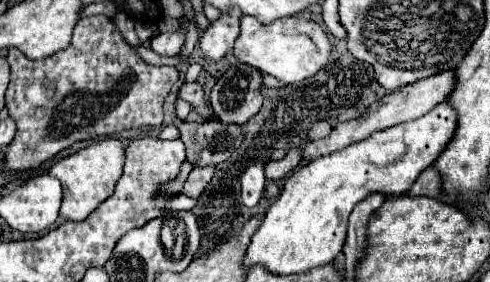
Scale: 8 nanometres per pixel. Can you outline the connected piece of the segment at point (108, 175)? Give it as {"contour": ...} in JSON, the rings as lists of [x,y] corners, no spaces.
{"contour":[[[105,138],[97,140],[87,148],[81,148],[79,152],[63,158],[57,162],[49,174],[57,178],[63,186],[63,202],[59,216],[63,220],[85,220],[109,194],[113,194],[113,188],[123,172],[125,164],[125,146],[117,138]]]}

